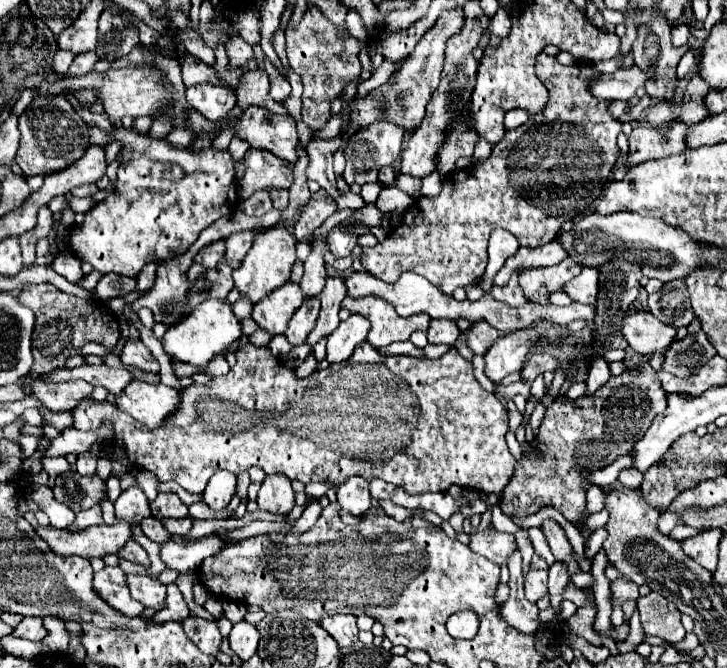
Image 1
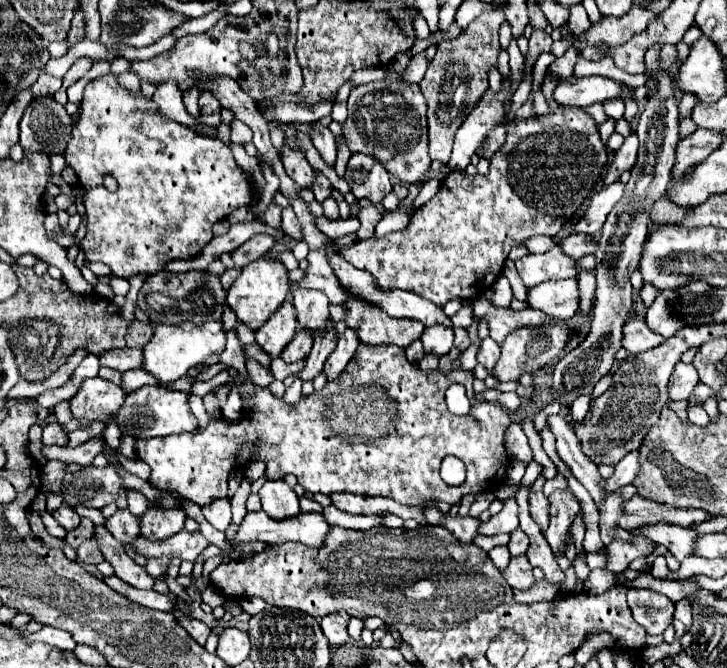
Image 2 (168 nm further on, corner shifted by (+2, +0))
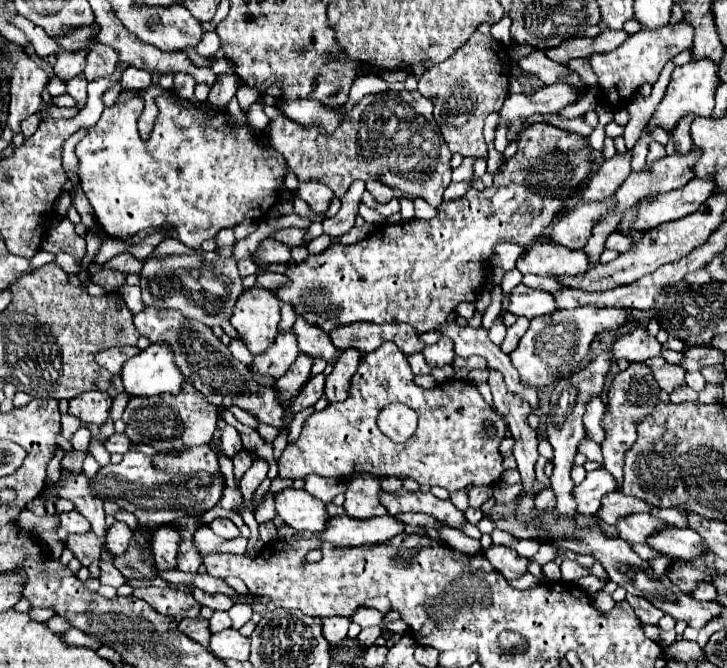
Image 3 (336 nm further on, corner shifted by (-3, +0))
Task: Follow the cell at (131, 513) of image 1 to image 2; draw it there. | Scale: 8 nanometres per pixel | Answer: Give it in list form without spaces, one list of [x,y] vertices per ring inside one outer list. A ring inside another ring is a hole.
[[[128,508],[126,510],[116,510],[106,520],[104,526],[122,544],[128,544],[136,534],[140,534],[140,518],[134,516]]]

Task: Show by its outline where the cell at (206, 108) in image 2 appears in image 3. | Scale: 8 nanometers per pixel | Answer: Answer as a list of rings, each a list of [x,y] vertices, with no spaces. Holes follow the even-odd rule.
[[[221,74],[217,76],[215,84],[211,86],[211,92],[209,92],[209,102],[217,108],[225,108],[229,104],[229,100],[235,96],[237,92],[237,78],[235,74]]]

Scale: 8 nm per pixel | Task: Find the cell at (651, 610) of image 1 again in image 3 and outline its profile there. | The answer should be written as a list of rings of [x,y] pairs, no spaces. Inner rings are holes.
[[[627,594],[625,600],[631,604],[631,608],[635,610],[637,618],[639,618],[641,622],[645,622],[645,624],[657,624],[659,618],[663,618],[661,610],[657,610],[653,604],[649,604],[649,602],[647,602],[645,598],[641,598],[641,596]]]

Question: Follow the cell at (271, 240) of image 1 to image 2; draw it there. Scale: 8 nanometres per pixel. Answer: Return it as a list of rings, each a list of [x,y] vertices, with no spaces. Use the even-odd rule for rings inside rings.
[[[266,254],[242,268],[240,276],[228,290],[228,306],[236,312],[238,320],[242,320],[252,330],[258,330],[268,320],[268,316],[288,298],[288,294],[290,294],[290,280],[286,266],[282,264],[280,258],[270,258]]]

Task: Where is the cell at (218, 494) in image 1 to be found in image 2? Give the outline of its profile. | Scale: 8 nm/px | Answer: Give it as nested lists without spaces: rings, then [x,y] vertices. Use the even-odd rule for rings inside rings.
[[[216,498],[202,508],[202,514],[216,530],[224,532],[230,526],[230,500],[228,498]]]

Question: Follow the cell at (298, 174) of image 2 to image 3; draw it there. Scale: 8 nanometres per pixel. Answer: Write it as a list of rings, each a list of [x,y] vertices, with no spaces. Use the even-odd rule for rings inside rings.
[[[301,182],[297,196],[303,198],[315,214],[325,214],[325,210],[331,204],[333,192],[325,186],[321,186],[319,182]]]

